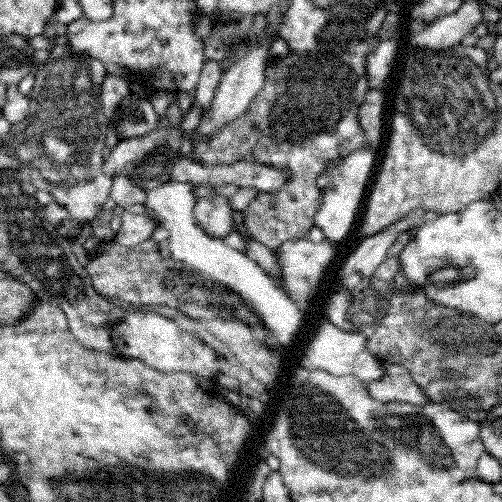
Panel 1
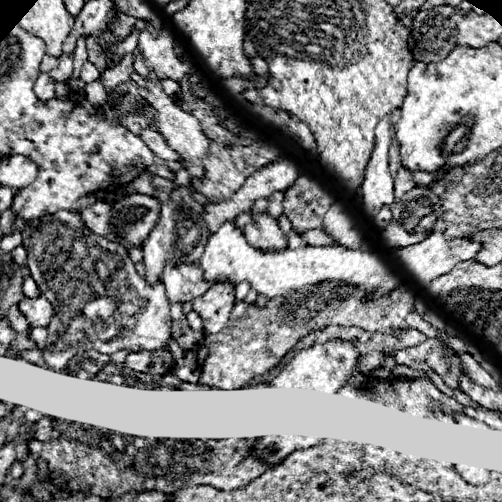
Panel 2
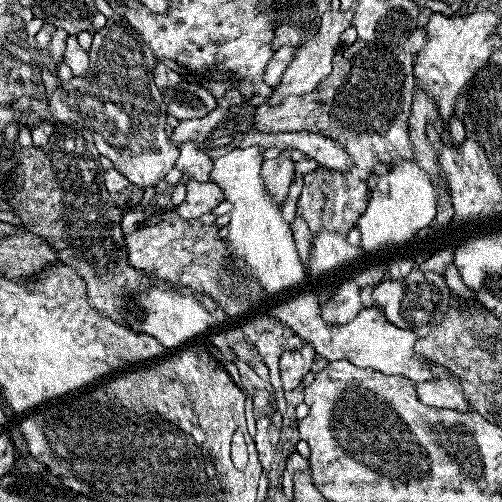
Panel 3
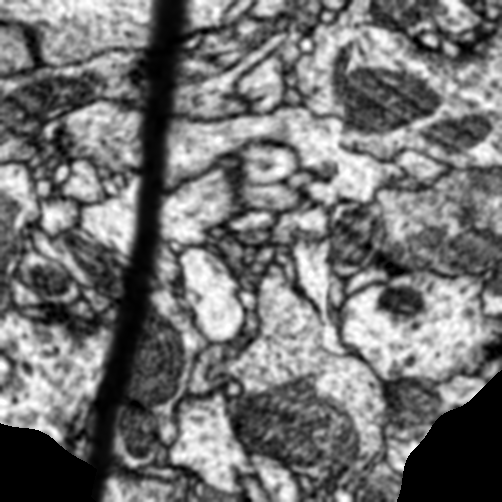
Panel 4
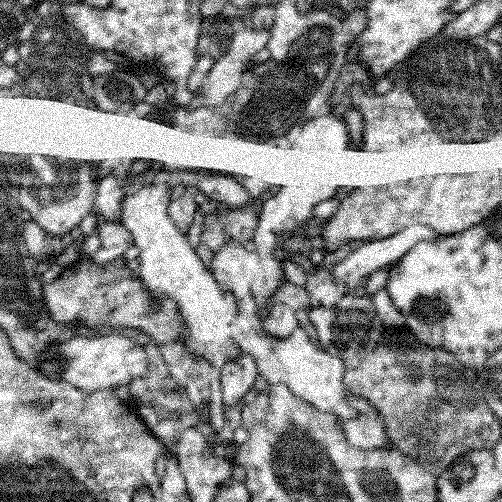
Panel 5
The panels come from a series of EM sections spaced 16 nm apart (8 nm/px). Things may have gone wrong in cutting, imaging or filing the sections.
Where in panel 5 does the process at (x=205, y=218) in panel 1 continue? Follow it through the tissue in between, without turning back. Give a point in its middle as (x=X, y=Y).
(x=183, y=211)

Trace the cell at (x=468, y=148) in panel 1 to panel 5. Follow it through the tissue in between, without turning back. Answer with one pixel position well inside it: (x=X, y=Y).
(x=449, y=136)

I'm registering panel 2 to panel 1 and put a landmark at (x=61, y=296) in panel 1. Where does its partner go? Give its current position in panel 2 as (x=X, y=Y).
(x=190, y=474)

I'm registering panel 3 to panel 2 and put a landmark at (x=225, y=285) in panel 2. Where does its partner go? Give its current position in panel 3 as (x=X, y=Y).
(x=220, y=191)

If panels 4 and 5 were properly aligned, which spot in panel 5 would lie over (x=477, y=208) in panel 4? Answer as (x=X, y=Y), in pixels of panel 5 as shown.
(x=434, y=421)

